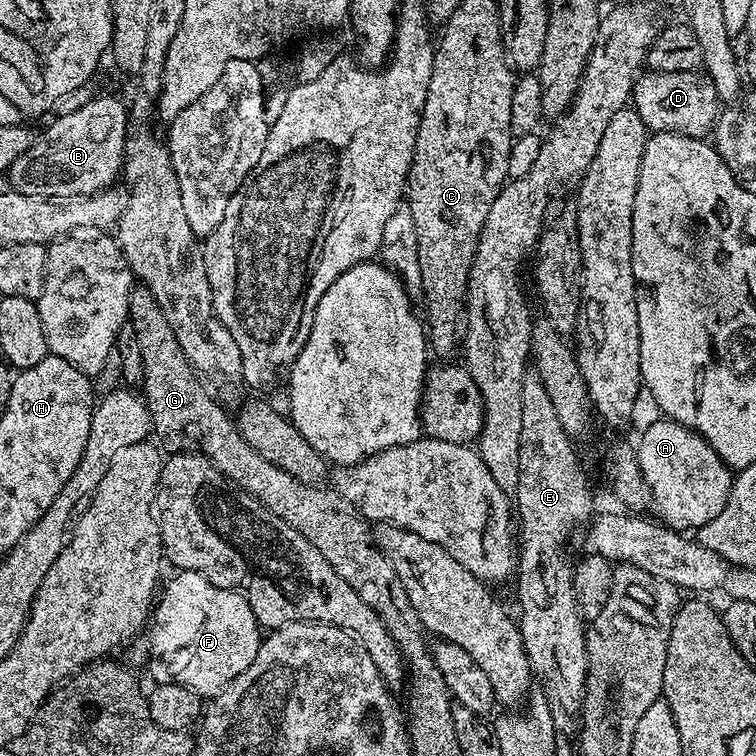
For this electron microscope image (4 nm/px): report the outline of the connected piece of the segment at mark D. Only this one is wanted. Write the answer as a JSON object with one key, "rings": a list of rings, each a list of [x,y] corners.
{"rings":[[[648,70],[636,81],[634,107],[649,133],[677,132],[680,136],[704,138],[715,129],[722,111],[722,101],[714,90],[714,82],[703,71]]]}

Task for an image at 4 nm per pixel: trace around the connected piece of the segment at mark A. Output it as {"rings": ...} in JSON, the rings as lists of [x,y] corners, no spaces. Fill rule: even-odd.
{"rings":[[[662,418],[658,422],[654,422],[654,426],[650,426],[650,430],[639,433],[638,439],[640,439],[640,444],[635,445],[636,457],[642,466],[646,486],[650,486],[654,512],[657,512],[655,515],[667,527],[677,530],[689,530],[688,528],[698,530],[714,518],[718,518],[718,514],[722,514],[722,510],[730,498],[734,472],[698,433],[677,424],[675,420]]]}

